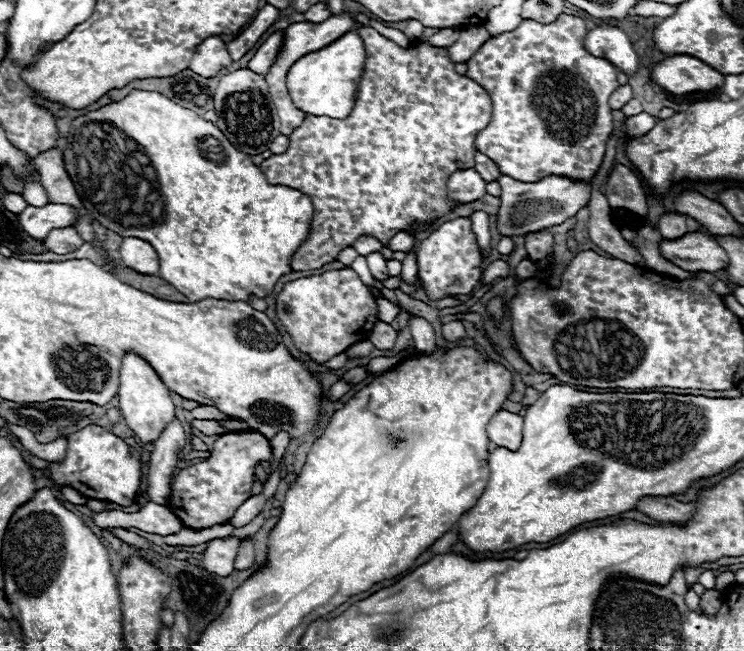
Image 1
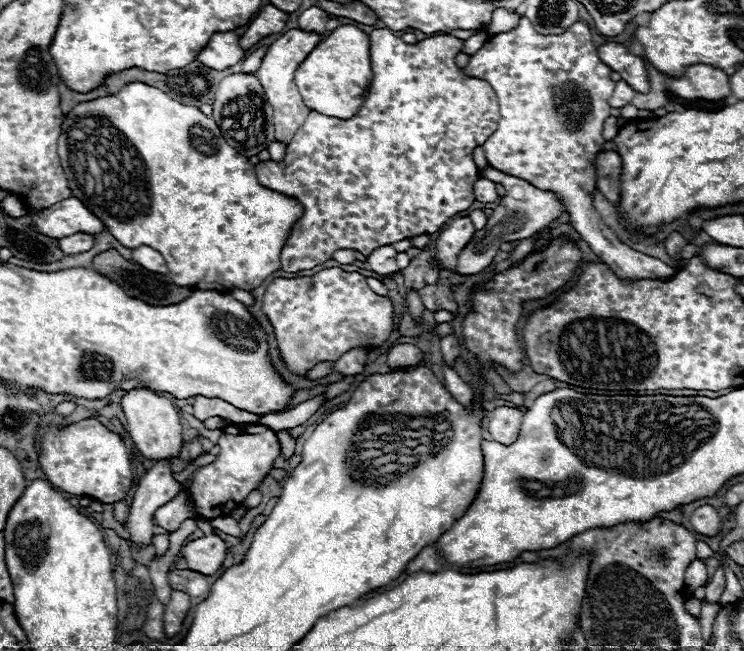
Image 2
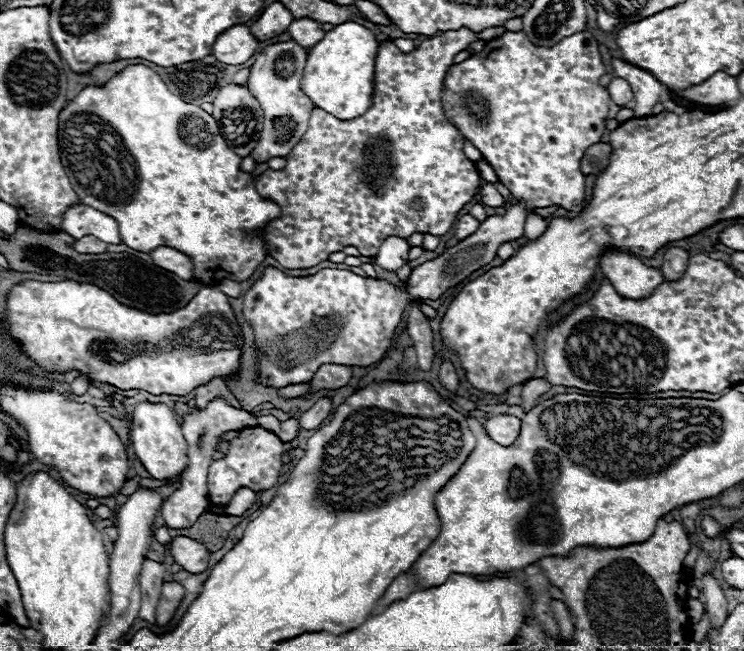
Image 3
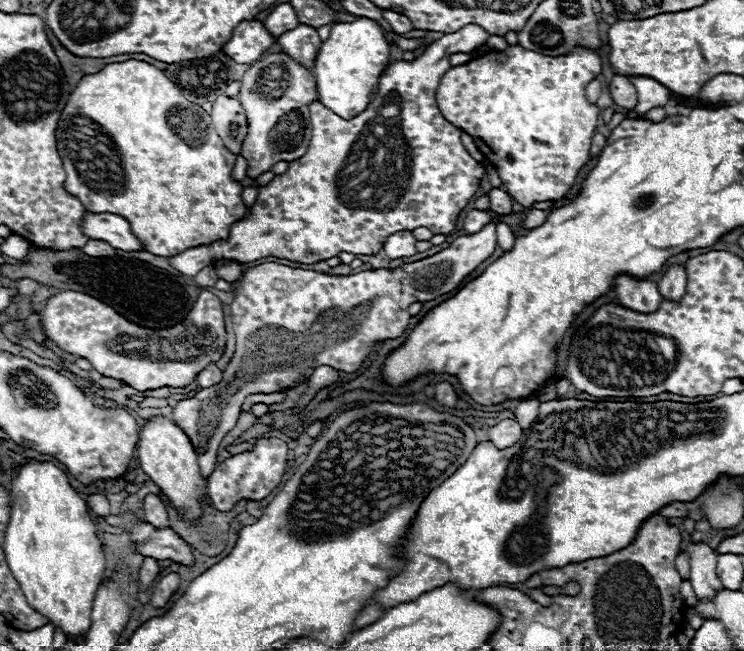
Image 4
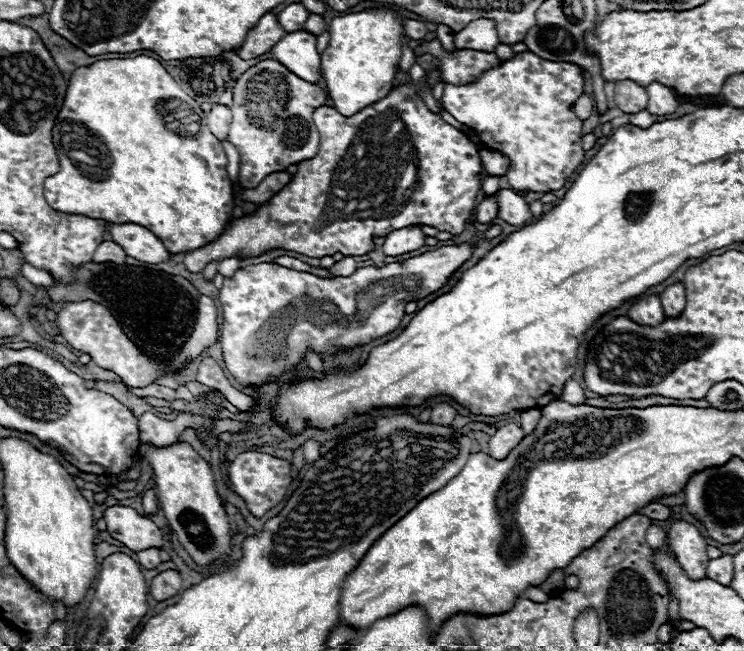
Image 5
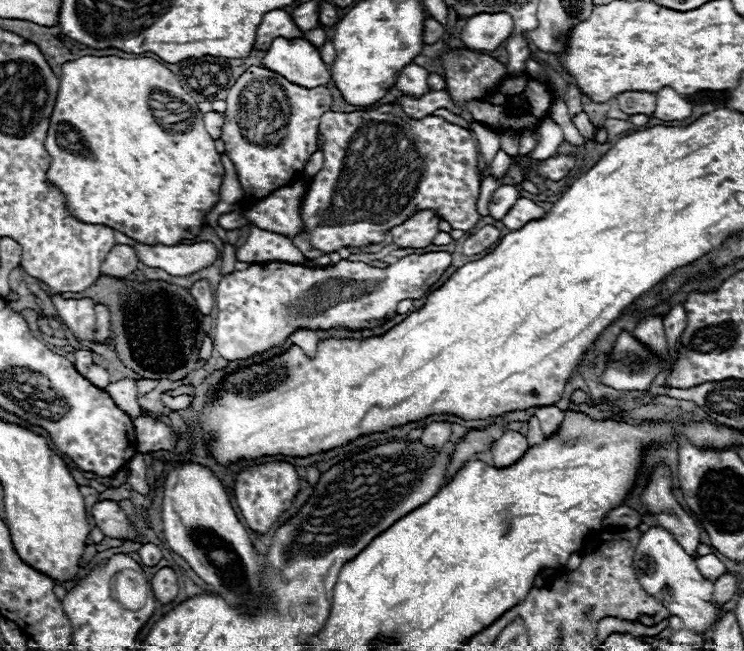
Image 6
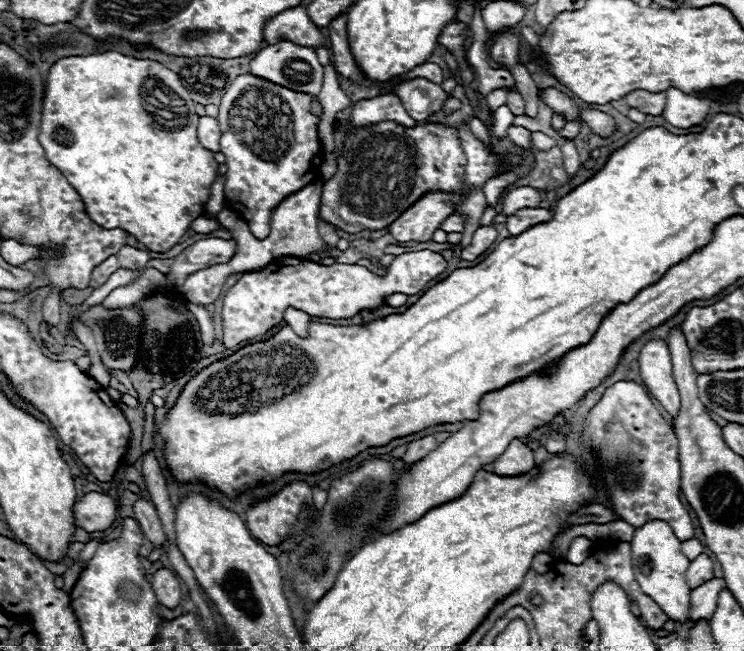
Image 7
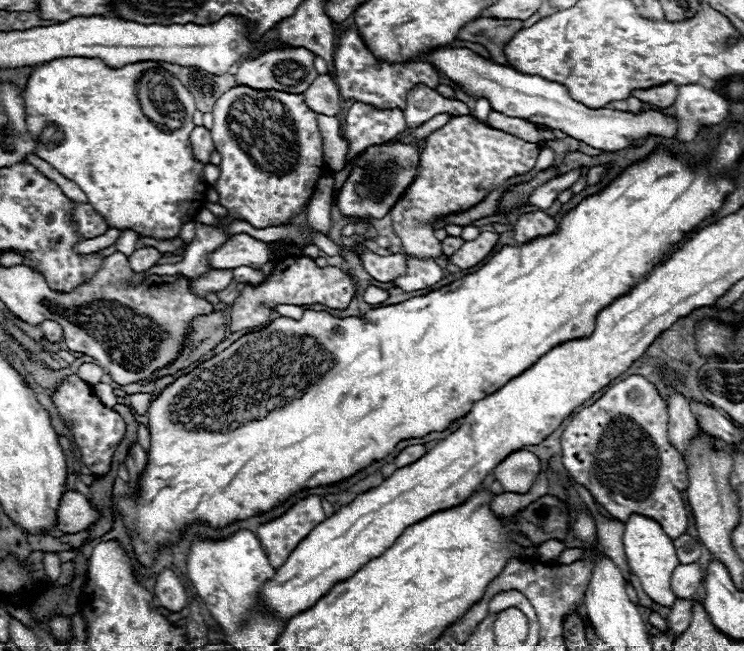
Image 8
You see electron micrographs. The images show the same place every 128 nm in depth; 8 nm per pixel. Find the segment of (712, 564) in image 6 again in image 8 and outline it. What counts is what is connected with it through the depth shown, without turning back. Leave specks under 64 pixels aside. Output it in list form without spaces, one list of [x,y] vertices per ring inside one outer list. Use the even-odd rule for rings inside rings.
[[[678,564],[672,572],[670,588],[676,598],[688,600],[702,584],[702,568],[698,564]]]

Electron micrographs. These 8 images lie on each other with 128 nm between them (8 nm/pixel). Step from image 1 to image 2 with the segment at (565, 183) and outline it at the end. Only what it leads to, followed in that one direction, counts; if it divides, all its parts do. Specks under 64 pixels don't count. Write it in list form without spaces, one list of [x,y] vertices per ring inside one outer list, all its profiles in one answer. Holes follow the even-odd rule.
[[[486,168],[482,172],[484,178],[488,180],[494,180],[494,182],[500,182],[504,188],[506,188],[506,196],[500,200],[500,206],[494,210],[494,214],[488,218],[486,222],[486,228],[478,230],[472,240],[462,248],[462,252],[458,254],[458,262],[456,262],[456,272],[462,274],[462,276],[468,276],[468,274],[478,274],[482,272],[486,266],[490,266],[490,262],[494,260],[500,244],[504,242],[514,242],[514,240],[524,240],[524,238],[530,238],[534,236],[540,228],[548,228],[548,224],[552,220],[556,220],[564,208],[556,202],[554,194],[552,192],[544,192],[544,190],[538,190],[534,188],[532,184],[520,180],[520,178],[514,178],[514,176],[506,176],[494,168]]]

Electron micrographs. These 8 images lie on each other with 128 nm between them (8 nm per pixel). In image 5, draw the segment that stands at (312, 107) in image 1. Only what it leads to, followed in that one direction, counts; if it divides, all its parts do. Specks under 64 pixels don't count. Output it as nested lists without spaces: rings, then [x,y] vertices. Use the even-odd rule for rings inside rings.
[[[374,6],[334,18],[328,32],[330,46],[322,54],[322,74],[334,108],[344,116],[352,116],[378,102],[392,90],[396,68],[402,56],[400,44],[406,38],[402,16],[398,16],[398,12],[392,8]]]

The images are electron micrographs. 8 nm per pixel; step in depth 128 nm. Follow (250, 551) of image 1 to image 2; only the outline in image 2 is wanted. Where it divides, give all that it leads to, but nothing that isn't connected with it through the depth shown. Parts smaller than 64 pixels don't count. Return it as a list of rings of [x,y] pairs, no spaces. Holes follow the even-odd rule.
[[[218,516],[218,518],[212,518],[208,522],[210,522],[212,528],[218,528],[218,530],[222,530],[226,534],[242,536],[242,532],[240,532],[240,528],[238,528],[238,524],[236,524],[236,520],[232,516]]]

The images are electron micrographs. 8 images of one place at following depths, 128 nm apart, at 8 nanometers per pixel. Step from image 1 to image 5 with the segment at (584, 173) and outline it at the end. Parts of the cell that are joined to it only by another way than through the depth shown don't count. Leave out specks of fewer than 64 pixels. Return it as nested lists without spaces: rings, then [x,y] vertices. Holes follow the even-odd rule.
[[[522,52],[516,58],[506,60],[500,66],[482,74],[476,84],[446,84],[440,102],[442,108],[458,122],[474,128],[474,132],[486,144],[488,150],[498,150],[512,160],[512,168],[506,172],[506,178],[514,190],[552,192],[560,190],[570,178],[570,174],[584,162],[582,120],[572,110],[574,102],[582,96],[582,86],[584,78],[580,66],[570,62],[550,62],[538,58],[532,52]],[[648,296],[642,298],[640,302],[636,302],[630,310],[628,310],[628,318],[640,326],[658,326],[664,322],[664,310],[660,306],[660,298],[658,296]]]

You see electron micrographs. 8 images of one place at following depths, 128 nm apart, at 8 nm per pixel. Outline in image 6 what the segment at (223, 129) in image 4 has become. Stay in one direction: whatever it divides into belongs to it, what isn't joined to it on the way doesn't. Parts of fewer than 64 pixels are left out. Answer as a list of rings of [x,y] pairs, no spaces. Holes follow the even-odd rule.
[[[206,112],[204,114],[204,128],[214,140],[220,138],[222,126],[224,126],[224,116],[222,114],[218,114],[218,112]]]

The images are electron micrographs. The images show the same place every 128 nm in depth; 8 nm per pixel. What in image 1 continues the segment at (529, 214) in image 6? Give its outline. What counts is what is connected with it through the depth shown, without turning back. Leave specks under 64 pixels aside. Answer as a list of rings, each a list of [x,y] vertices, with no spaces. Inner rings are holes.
[[[460,170],[448,180],[448,194],[460,202],[474,202],[486,194],[486,182],[476,170]]]

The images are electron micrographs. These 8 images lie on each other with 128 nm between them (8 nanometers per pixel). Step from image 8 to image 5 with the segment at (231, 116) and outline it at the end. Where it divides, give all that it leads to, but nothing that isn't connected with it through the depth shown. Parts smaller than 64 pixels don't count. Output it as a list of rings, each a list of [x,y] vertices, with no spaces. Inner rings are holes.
[[[262,60],[236,80],[232,94],[232,122],[226,140],[240,152],[240,186],[256,188],[266,176],[316,156],[318,130],[312,116],[316,108],[330,102],[324,88],[300,80],[276,60]],[[232,256],[232,258],[224,258],[224,260],[220,262],[218,272],[220,272],[220,274],[224,274],[224,276],[228,278],[228,276],[232,276],[232,274],[234,274],[238,268],[240,268],[240,258]]]

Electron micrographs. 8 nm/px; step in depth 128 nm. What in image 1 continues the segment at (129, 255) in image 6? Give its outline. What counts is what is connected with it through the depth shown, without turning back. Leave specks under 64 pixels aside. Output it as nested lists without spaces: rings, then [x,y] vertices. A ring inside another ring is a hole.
[[[58,228],[58,230],[52,230],[46,238],[44,238],[44,244],[50,252],[56,252],[56,254],[68,254],[68,252],[74,252],[78,250],[84,240],[80,238],[80,234],[76,232],[76,228]]]

